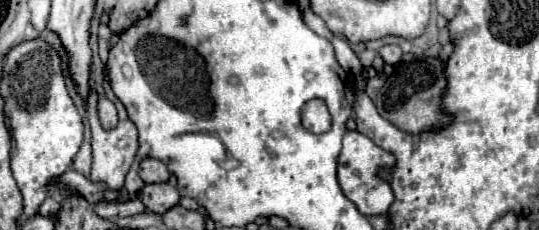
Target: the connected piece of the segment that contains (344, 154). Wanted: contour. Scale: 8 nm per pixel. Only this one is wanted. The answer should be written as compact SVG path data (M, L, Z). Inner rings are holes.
M347 132L343 138L343 150L339 154L339 164L337 164L337 180L343 190L343 194L359 208L361 214L385 214L389 210L389 204L393 202L393 192L385 180L377 176L379 168L383 166L393 166L395 158L373 144L367 136L361 132Z

